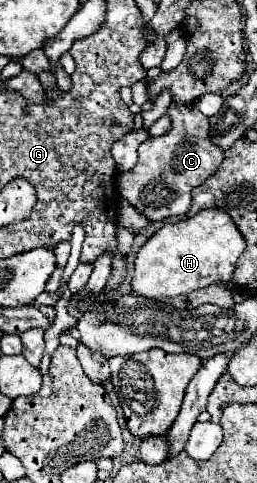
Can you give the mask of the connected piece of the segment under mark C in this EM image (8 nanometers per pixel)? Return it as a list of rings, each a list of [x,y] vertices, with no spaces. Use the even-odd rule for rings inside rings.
[[[171,104],[167,116],[173,126],[165,136],[147,138],[139,146],[137,164],[121,174],[121,196],[137,208],[147,220],[165,220],[169,216],[187,214],[191,206],[191,190],[201,186],[221,164],[223,148],[211,142],[209,118],[205,118],[195,104]]]

